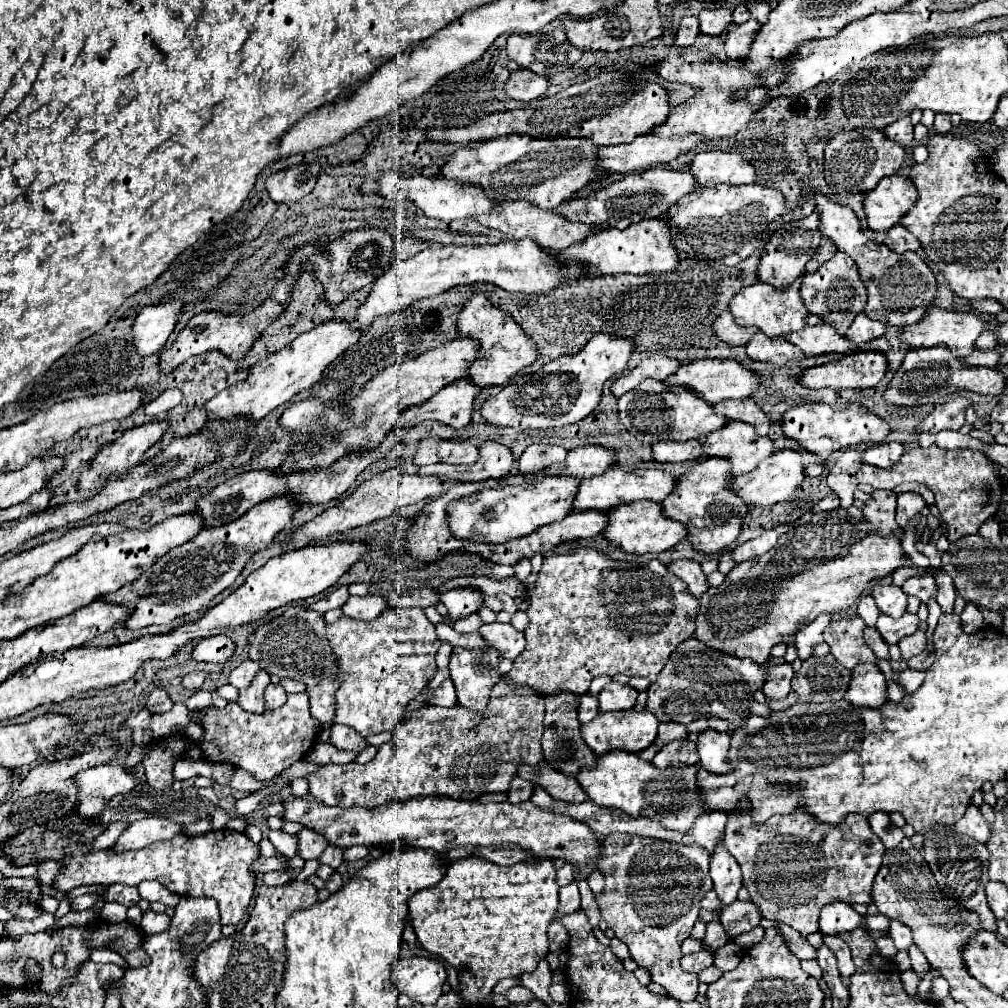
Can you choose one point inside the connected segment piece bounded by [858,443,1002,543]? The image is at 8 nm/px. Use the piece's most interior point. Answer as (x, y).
(968, 489)

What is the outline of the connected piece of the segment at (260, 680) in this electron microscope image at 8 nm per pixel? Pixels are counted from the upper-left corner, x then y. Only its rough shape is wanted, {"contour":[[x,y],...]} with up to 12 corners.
{"contour":[[266,671],[240,689],[238,705],[252,713],[264,711],[262,691],[270,683]]}

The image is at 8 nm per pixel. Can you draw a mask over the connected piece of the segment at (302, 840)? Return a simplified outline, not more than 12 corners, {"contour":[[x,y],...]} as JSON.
{"contour":[[314,829],[298,833],[298,853],[318,859],[328,847],[326,835]]}

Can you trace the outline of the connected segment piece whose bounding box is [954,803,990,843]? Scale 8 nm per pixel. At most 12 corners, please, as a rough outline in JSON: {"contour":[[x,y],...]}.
{"contour":[[968,805],[954,825],[958,833],[986,843],[990,825],[976,805]]}

